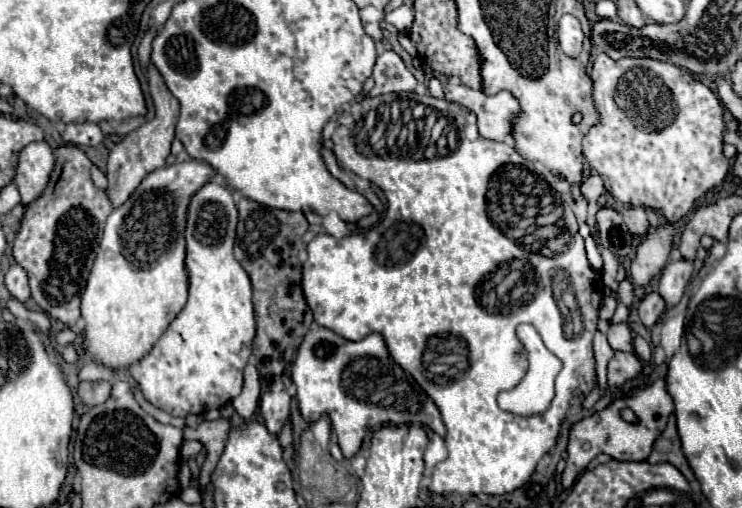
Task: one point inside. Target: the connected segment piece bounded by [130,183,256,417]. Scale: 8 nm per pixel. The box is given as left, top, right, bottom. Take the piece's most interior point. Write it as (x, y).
(197, 365)

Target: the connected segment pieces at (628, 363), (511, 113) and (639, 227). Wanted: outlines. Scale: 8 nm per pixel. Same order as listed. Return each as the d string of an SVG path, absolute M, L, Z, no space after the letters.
M616 351L612 361L608 361L608 385L622 385L624 381L636 377L640 369L642 365L634 353Z
M446 83L444 95L448 101L458 103L478 117L480 135L492 141L504 141L506 135L512 131L512 119L518 115L520 105L512 97L512 93L502 91L494 97L484 95L482 91L470 89L462 83Z
M630 207L622 215L624 215L624 223L628 225L632 235L646 235L646 229L650 229L646 211L640 207Z

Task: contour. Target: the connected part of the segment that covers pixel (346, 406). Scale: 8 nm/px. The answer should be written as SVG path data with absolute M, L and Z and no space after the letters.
M324 327L310 329L292 363L292 381L298 389L296 399L298 399L298 409L300 409L302 419L308 423L314 423L320 419L320 415L328 415L332 421L332 431L336 433L338 445L346 459L350 459L360 449L366 431L372 429L374 423L378 423L378 425L382 425L382 423L426 425L440 437L446 435L446 427L442 423L438 407L406 371L402 375L402 367L390 359L380 333L370 333L360 341L348 341Z

